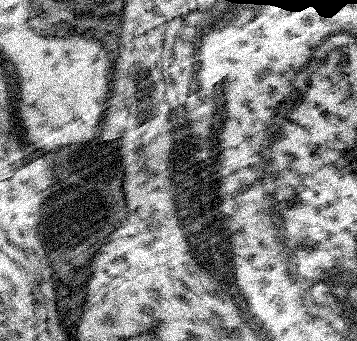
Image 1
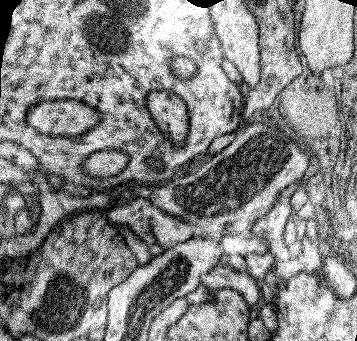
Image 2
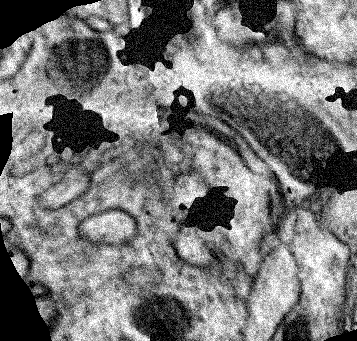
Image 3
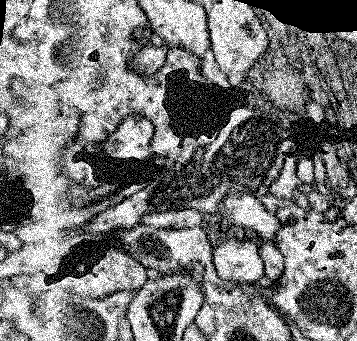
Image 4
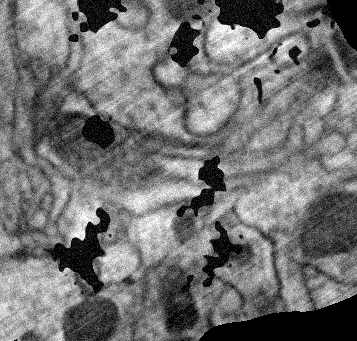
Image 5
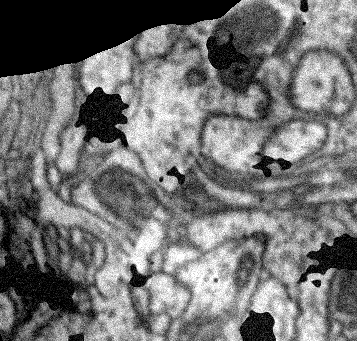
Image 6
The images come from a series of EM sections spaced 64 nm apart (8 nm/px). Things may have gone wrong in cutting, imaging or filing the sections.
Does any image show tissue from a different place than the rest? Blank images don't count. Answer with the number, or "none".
1

